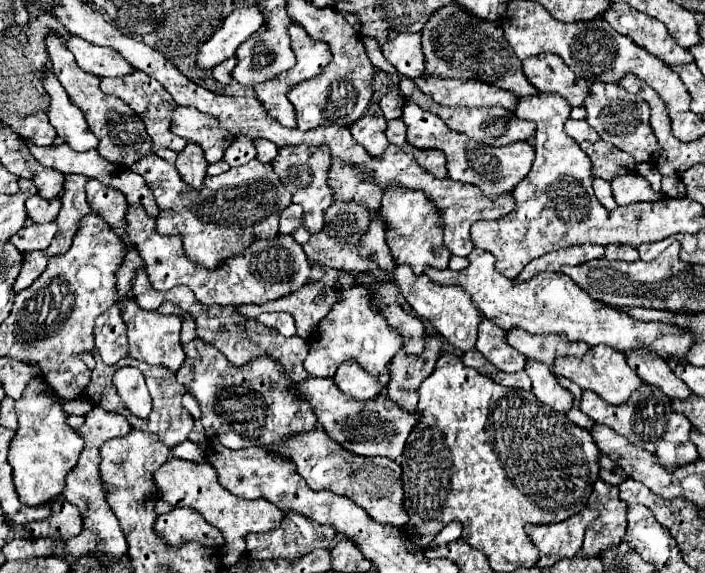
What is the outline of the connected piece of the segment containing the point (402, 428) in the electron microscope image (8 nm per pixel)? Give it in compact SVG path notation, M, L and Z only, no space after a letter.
M306 379L302 383L294 383L292 387L300 399L304 399L312 411L318 417L318 423L324 427L328 437L332 437L336 443L340 443L344 449L356 453L356 455L382 455L390 459L398 459L402 455L404 443L408 433L412 431L414 423L418 423L418 413L404 413L400 407L394 407L394 403L378 395L368 401L352 401L340 389L332 379Z

